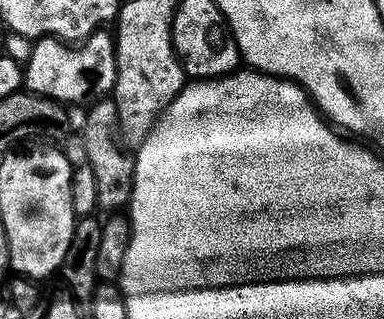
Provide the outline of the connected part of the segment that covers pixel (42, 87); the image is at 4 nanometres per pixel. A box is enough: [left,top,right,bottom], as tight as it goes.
[24,30,117,106]

